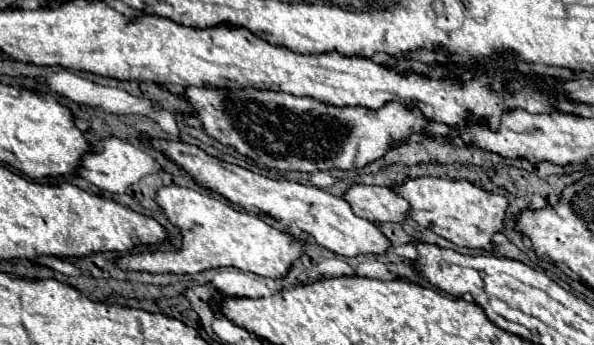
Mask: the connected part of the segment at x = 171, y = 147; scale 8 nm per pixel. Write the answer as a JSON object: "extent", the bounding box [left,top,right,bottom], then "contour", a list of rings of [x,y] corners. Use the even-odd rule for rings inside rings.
{"extent":[152,141,390,257],"contour":[[[152,141],[152,147],[160,149],[166,153],[172,161],[176,161],[184,171],[188,171],[202,187],[218,191],[224,195],[228,201],[244,207],[250,213],[256,215],[270,215],[276,221],[280,221],[288,229],[300,229],[306,231],[316,239],[318,245],[334,251],[336,255],[342,257],[356,257],[364,253],[376,253],[382,255],[390,247],[390,239],[378,229],[376,223],[362,219],[354,215],[350,203],[342,197],[330,195],[314,185],[300,185],[294,181],[274,181],[264,175],[252,173],[244,167],[222,163],[216,157],[206,155],[202,149],[186,143],[176,143],[176,141]]]}

